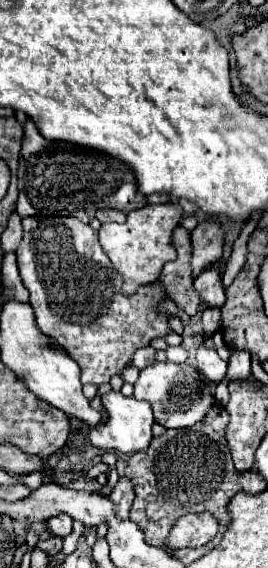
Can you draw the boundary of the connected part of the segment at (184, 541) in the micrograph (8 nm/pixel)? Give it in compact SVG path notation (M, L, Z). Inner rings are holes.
M186 514L174 522L168 536L168 552L208 544L218 532L218 520L210 514Z

